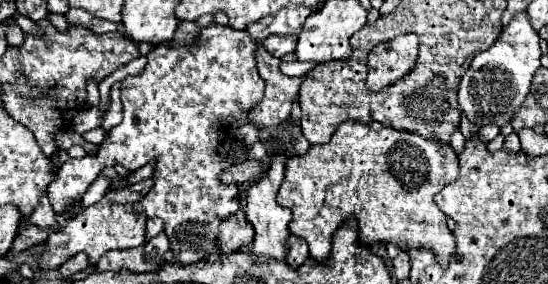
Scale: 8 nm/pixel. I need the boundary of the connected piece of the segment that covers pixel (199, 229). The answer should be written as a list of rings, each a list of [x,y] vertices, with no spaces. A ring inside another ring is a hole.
[[[210,23],[198,35],[198,41],[190,45],[156,45],[148,55],[148,63],[142,73],[126,77],[122,81],[122,105],[124,119],[120,125],[110,129],[110,139],[104,141],[96,155],[86,155],[82,159],[68,159],[58,177],[48,187],[48,199],[56,213],[68,213],[82,199],[88,187],[100,175],[106,165],[120,163],[128,171],[138,171],[146,163],[154,165],[154,185],[150,193],[132,205],[134,213],[144,213],[146,219],[162,219],[164,233],[170,241],[170,251],[176,263],[194,265],[198,261],[214,261],[220,257],[218,233],[220,223],[240,211],[238,185],[226,185],[220,181],[220,173],[236,163],[244,163],[246,157],[228,157],[230,151],[246,151],[252,143],[260,141],[262,127],[248,121],[250,109],[258,105],[264,97],[266,83],[256,69],[256,49],[258,43],[246,31],[234,31],[228,25]]]

